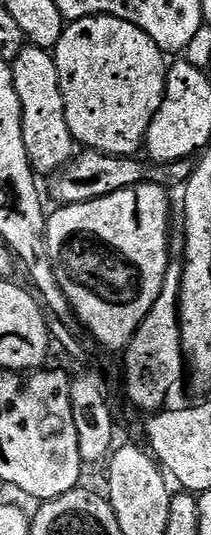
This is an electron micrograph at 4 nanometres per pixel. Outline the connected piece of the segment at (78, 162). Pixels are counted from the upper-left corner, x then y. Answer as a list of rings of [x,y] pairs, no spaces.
[[[81,149],[67,166],[57,170],[52,182],[52,198],[60,206],[73,206],[90,200],[98,200],[102,196],[110,196],[119,190],[138,186],[141,182],[152,181],[155,186],[165,188],[183,187],[190,180],[194,169],[192,158],[183,158],[173,162],[157,162],[149,164],[139,162],[136,156],[120,158],[117,154],[103,154],[97,150]]]

